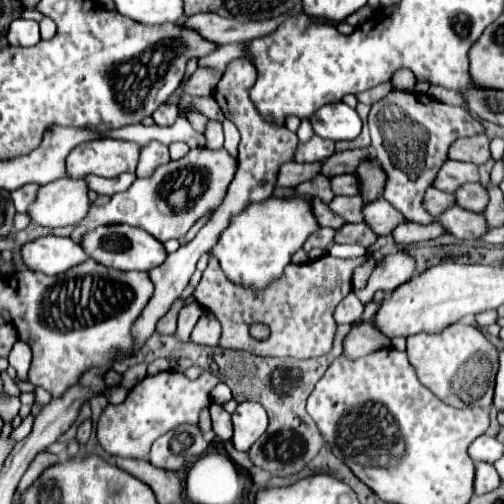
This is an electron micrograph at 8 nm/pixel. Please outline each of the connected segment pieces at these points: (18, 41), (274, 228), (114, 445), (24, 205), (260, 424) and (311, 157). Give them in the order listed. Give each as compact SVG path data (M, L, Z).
M14 19L8 29L8 43L16 47L32 47L40 41L40 29L36 21Z
M268 197L266 201L260 201L254 205L250 203L246 209L242 209L242 213L230 217L228 227L218 235L218 241L212 249L212 255L220 261L220 267L226 273L226 277L230 277L230 281L234 281L238 285L250 285L254 289L262 289L274 277L282 275L282 269L290 263L292 255L318 229L320 229L320 225L312 213L310 199L306 199L306 197Z
M164 371L154 377L142 379L134 389L128 391L120 405L108 405L98 421L98 443L110 455L146 459L152 443L182 423L198 423L198 415L210 405L210 391L218 379L210 373L202 373L200 379L190 381L186 375Z
M28 183L16 191L12 191L12 199L14 199L14 205L16 205L16 211L18 213L24 213L28 211L28 207L34 203L36 195L38 195L38 185L36 183Z
M244 401L238 403L236 411L232 413L234 423L234 437L232 443L238 451L248 451L250 445L266 431L268 417L260 403L256 401Z
M312 137L308 143L298 145L296 161L298 163L312 163L312 161L322 161L328 159L334 153L334 141L326 141L322 137Z

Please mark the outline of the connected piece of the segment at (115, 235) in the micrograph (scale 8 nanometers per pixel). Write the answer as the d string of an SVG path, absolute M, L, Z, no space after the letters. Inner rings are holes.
M130 225L96 227L94 231L88 231L86 235L82 235L80 247L94 261L98 261L98 263L102 263L106 267L114 267L118 271L150 271L150 269L162 265L164 259L168 257L164 245L158 239L154 239L144 229L130 227Z

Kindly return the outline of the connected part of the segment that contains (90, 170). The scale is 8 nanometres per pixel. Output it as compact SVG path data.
M100 139L92 141L86 146L77 146L66 157L66 173L72 179L82 179L86 175L98 175L98 177L116 177L120 173L134 173L136 163L140 157L140 145L132 141L117 139Z

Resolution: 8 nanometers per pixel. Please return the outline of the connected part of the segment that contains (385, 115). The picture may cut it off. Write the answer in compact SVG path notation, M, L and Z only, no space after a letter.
M390 91L384 99L372 105L368 115L372 149L378 165L386 173L384 199L390 201L408 221L428 225L434 217L424 209L424 193L432 187L442 163L448 159L450 145L460 137L484 133L484 125L466 109L444 105L428 95Z

